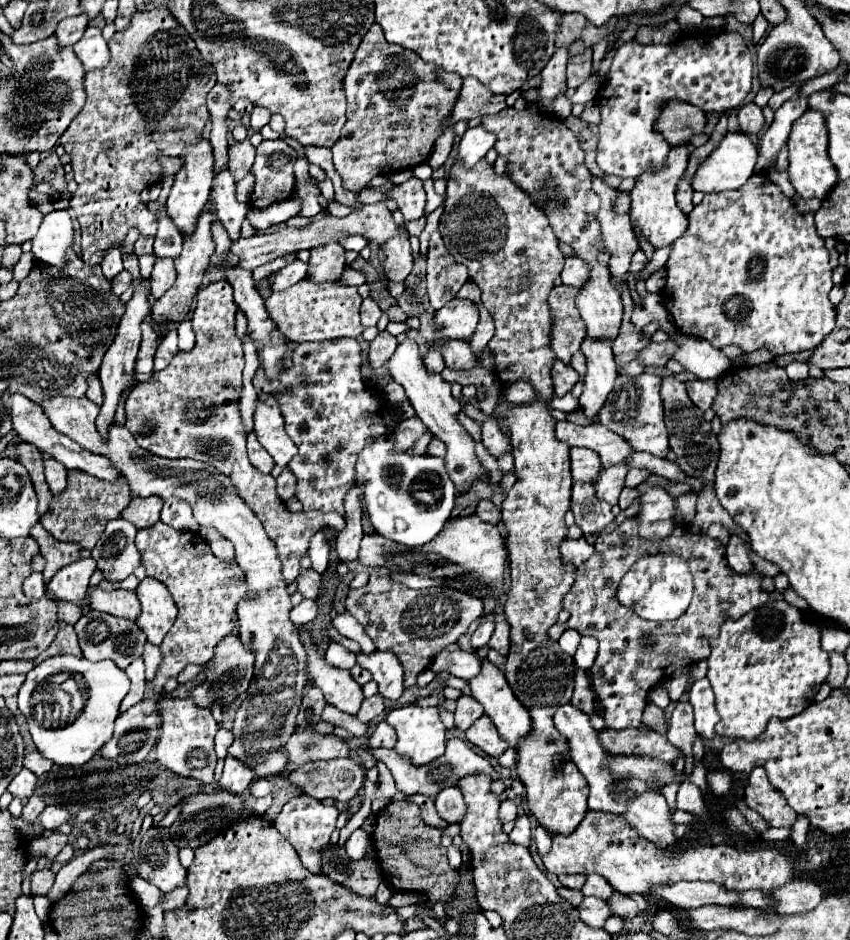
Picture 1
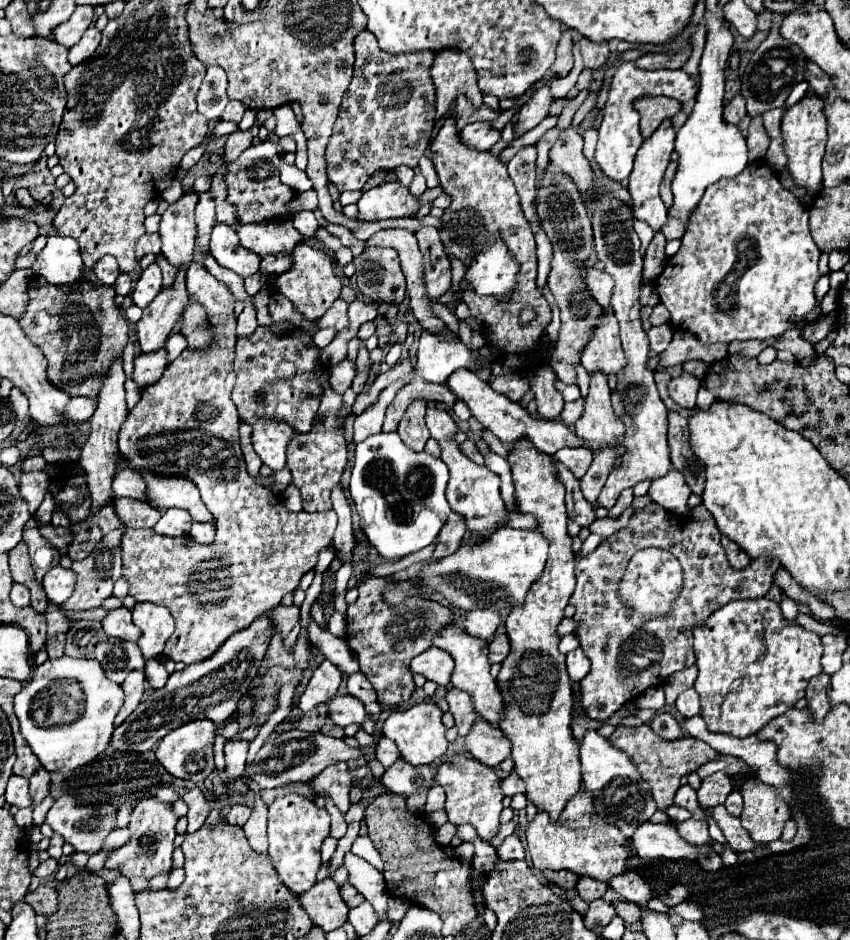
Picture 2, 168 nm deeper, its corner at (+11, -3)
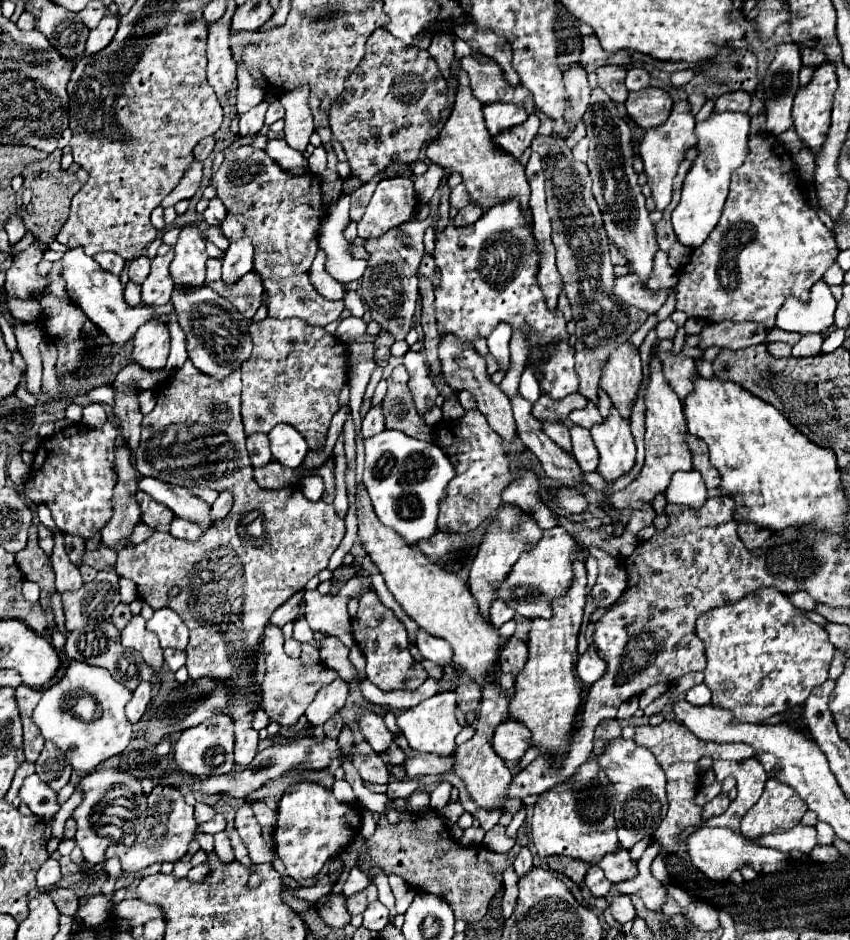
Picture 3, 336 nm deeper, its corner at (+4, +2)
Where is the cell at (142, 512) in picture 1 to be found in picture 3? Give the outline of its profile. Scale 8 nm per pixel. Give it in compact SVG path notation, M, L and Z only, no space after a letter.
M137 493L137 501L141 505L141 517L143 517L143 523L153 527L153 529L159 529L159 527L165 527L169 525L169 521L173 521L175 513L171 509L165 509L165 505L153 501L153 497L149 497L147 493Z

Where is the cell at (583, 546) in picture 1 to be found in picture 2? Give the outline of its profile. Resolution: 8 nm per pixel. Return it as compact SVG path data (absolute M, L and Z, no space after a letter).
M590 534L584 542L582 542L582 550L580 552L576 552L576 558L582 558L582 556L586 556L586 554L590 554L598 544L600 544L600 536L596 536L596 534Z

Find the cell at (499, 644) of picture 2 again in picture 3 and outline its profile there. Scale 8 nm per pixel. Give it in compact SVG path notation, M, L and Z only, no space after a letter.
M511 637L505 649L501 651L501 671L517 675L525 667L527 661L527 645L517 637Z

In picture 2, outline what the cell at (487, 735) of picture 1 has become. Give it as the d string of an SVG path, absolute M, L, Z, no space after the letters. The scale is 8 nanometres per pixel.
M478 718L466 734L466 750L482 764L486 766L498 766L502 760L510 756L512 744L510 740L502 734L500 728L490 726L486 720Z

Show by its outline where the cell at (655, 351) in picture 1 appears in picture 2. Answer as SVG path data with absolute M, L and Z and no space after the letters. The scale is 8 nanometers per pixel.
M676 330L672 342L668 344L668 348L658 356L658 364L662 368L674 366L674 364L682 364L686 360L702 360L706 364L712 364L716 360L726 358L726 350L728 344L700 344L698 338L694 338L694 334L690 332L682 332Z

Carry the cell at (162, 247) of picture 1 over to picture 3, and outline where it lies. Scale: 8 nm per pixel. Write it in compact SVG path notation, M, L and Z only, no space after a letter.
M175 287L171 301L179 315L179 325L187 335L189 359L201 373L217 377L217 381L221 381L251 357L253 343L249 341L247 333L251 321L245 321L245 317L237 313L237 309L229 301L225 301L225 297L217 295L209 287L197 287L191 291Z

